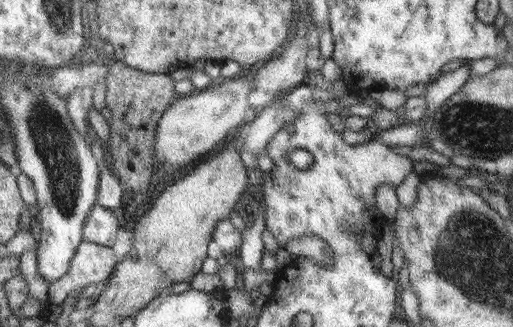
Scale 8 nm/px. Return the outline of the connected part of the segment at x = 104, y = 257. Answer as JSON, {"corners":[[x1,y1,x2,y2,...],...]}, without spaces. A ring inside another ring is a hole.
{"corners":[[90,242,80,243,67,274,49,286,49,302,61,305,78,288,102,284,116,265,112,247]]}

